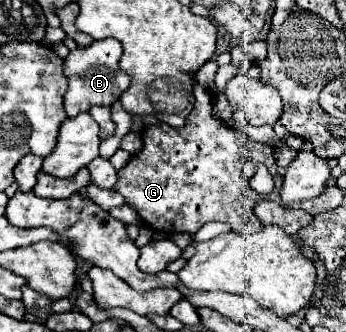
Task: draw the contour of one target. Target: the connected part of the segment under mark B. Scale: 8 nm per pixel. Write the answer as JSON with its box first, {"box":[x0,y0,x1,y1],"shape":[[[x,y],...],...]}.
{"box":[64,39,130,117],"shape":[[[116,39],[94,41],[88,47],[78,47],[64,59],[64,73],[68,77],[68,91],[64,95],[64,109],[68,117],[88,111],[92,105],[112,105],[130,87],[130,77],[118,69],[122,57],[122,43]]]}

